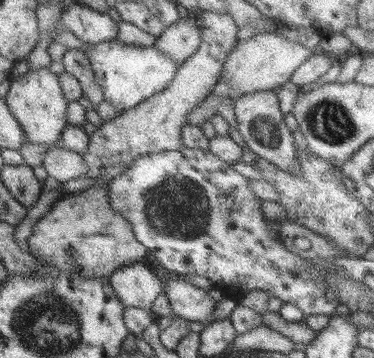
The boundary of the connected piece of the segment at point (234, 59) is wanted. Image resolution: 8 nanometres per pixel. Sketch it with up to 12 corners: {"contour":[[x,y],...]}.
{"contour":[[278,33],[240,41],[218,83],[272,91],[317,50]]}

